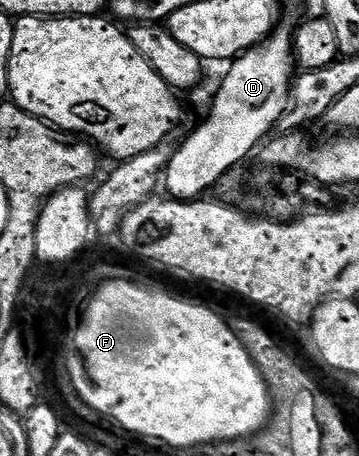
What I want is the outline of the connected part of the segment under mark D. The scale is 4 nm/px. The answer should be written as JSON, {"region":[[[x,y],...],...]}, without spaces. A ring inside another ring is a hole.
{"region":[[[276,26],[275,30],[258,47],[253,47],[250,51],[243,52],[228,66],[232,67],[228,69],[227,76],[224,77],[223,84],[220,85],[219,92],[216,93],[215,100],[211,103],[211,112],[208,113],[207,120],[183,144],[178,144],[175,147],[173,157],[167,163],[165,187],[167,183],[166,194],[170,198],[195,201],[200,197],[206,196],[203,194],[214,183],[218,184],[224,175],[234,172],[236,170],[234,167],[255,146],[258,148],[272,134],[272,132],[270,133],[271,130],[273,132],[276,130],[279,118],[287,110],[287,105],[291,98],[293,76],[297,71],[293,31],[290,26],[288,28],[283,26]]]}

